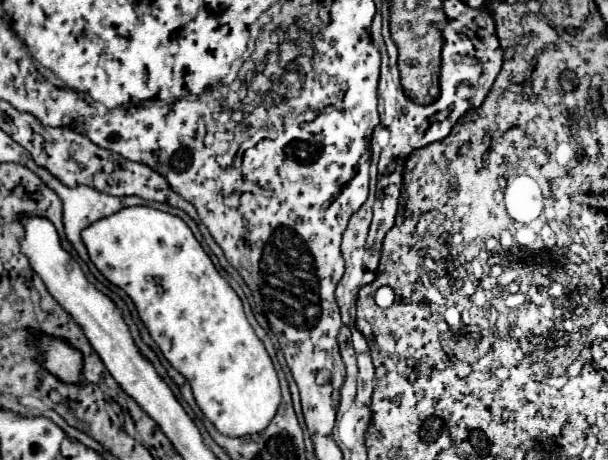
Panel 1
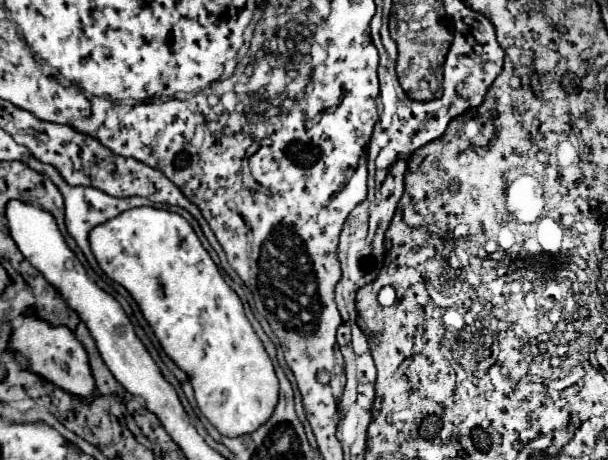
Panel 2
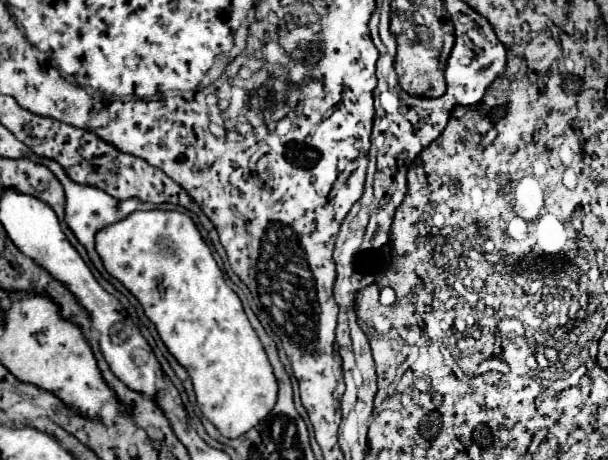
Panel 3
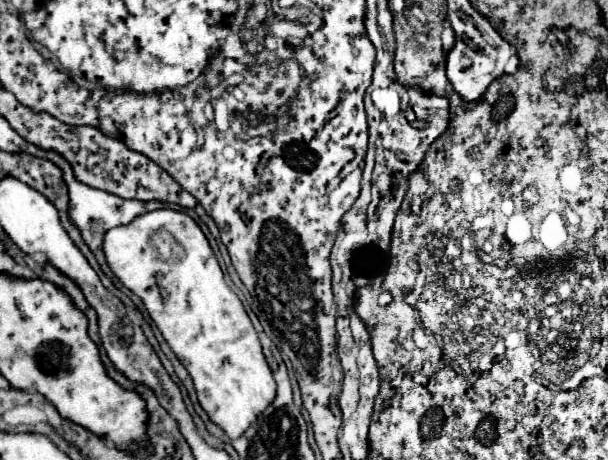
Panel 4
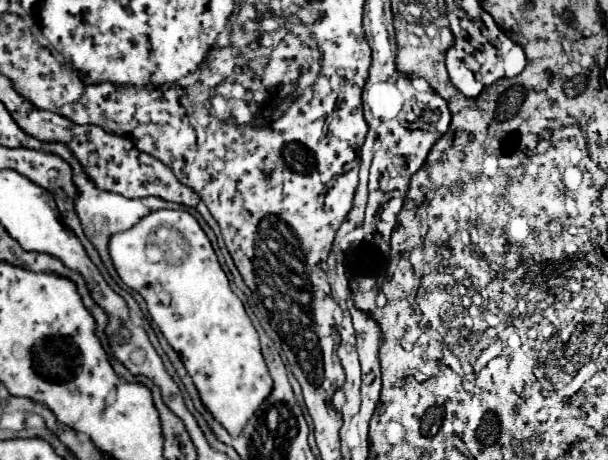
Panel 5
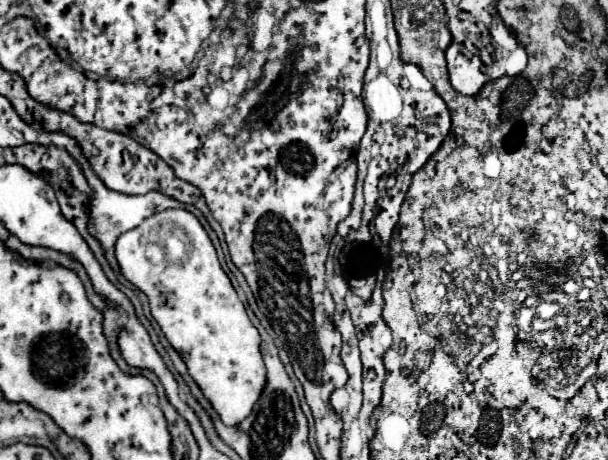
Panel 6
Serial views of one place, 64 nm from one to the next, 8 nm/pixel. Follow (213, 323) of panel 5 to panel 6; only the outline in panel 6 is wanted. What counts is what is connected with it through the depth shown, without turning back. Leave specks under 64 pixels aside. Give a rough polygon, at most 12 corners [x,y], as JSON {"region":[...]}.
{"region":[[184,208],[118,238],[124,278],[228,426],[266,368]]}

